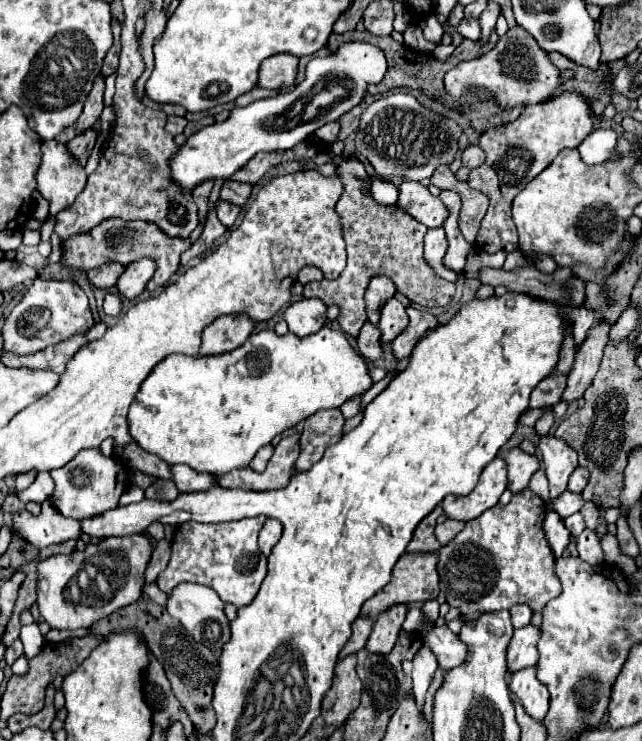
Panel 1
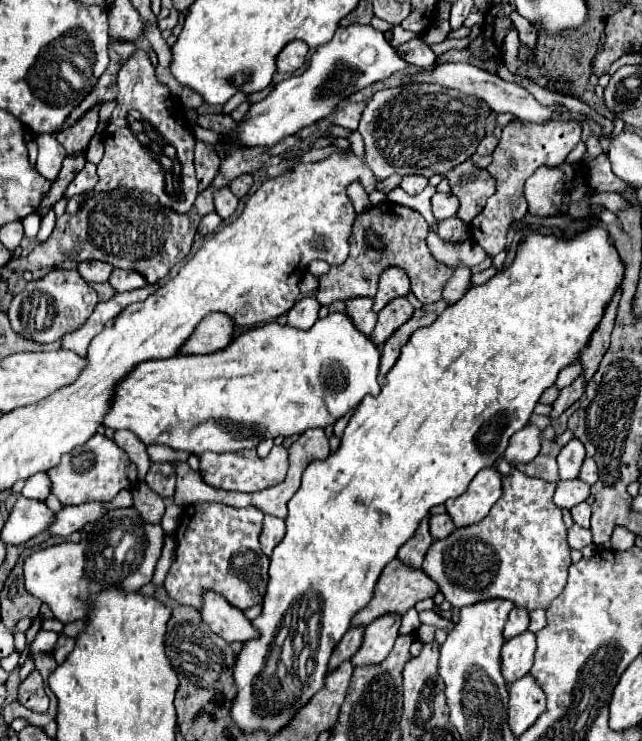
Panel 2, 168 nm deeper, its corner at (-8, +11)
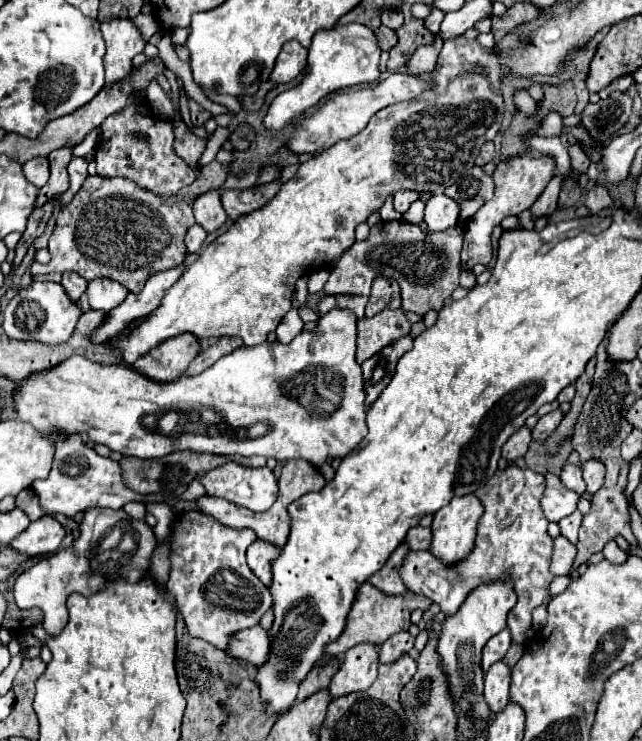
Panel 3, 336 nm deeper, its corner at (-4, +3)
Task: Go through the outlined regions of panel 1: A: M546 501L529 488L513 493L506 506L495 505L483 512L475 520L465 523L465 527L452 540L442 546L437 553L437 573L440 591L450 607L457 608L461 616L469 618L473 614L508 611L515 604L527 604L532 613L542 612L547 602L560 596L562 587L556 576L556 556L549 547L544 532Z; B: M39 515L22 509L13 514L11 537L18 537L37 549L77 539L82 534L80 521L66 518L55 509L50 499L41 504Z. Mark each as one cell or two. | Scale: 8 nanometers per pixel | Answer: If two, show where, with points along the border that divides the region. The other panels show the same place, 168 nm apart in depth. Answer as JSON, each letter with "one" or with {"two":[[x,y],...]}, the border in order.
{"A":"one","B":"one"}

